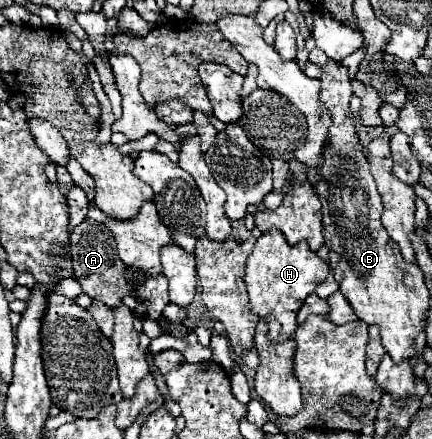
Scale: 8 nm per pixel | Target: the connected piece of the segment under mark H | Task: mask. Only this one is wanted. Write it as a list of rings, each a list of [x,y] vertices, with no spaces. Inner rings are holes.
[[[271,229],[257,239],[245,263],[245,285],[249,291],[251,309],[259,317],[267,319],[269,339],[279,343],[291,339],[297,329],[295,317],[299,307],[303,305],[305,297],[313,293],[319,283],[325,281],[327,275],[329,263],[317,257],[317,253],[307,247],[307,243],[297,243],[291,247],[279,229]]]

